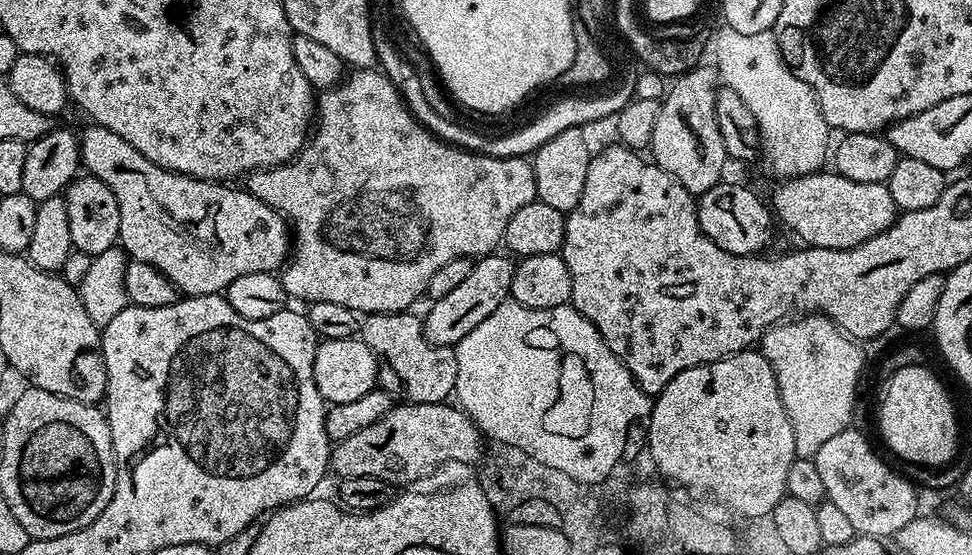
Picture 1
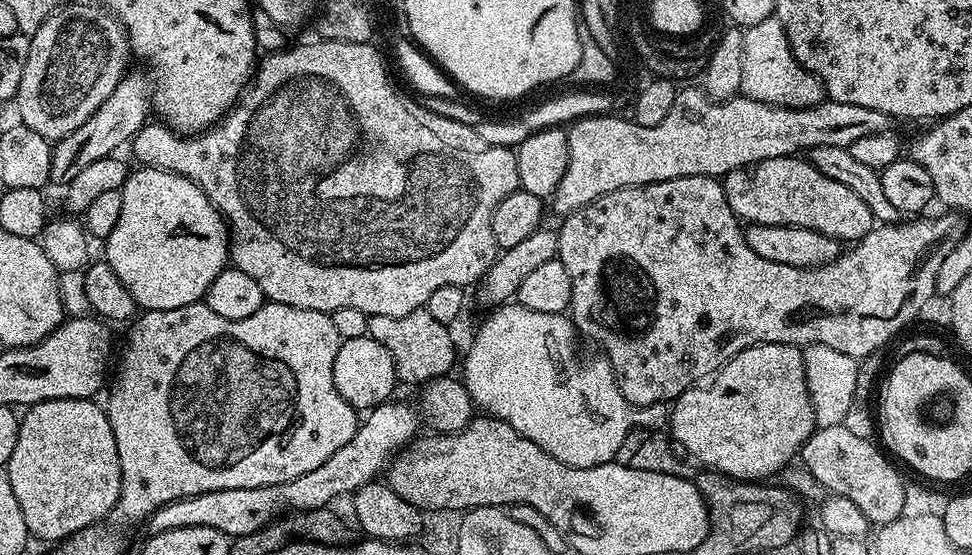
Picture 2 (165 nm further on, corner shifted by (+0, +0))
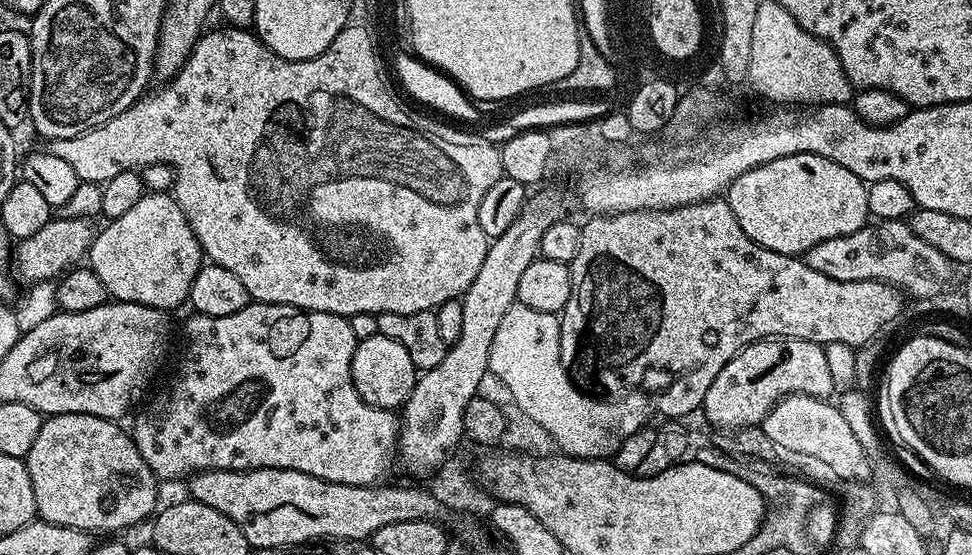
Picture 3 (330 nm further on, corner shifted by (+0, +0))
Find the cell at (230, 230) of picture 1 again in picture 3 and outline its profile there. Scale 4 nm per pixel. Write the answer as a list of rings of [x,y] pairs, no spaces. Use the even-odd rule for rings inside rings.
[[[148,192],[122,218],[108,220],[105,225],[93,235],[86,260],[94,274],[102,278],[102,286],[106,286],[113,301],[165,310],[187,301],[190,286],[194,286],[194,278],[202,266],[202,253],[175,195]]]

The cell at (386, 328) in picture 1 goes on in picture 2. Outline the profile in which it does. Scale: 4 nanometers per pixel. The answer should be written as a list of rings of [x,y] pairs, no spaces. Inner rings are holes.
[[[424,307],[405,316],[369,316],[368,335],[373,336],[394,358],[394,370],[401,385],[423,386],[439,376],[447,376],[453,371],[452,363],[457,363],[456,344],[452,341],[449,325],[436,321]]]

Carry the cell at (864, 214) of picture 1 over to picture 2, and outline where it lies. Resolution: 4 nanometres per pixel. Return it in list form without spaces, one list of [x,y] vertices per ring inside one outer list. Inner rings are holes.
[[[799,155],[766,158],[757,164],[727,172],[722,178],[726,202],[741,221],[762,226],[813,228],[841,242],[855,242],[871,232],[874,221],[866,202],[842,182],[826,178]]]

